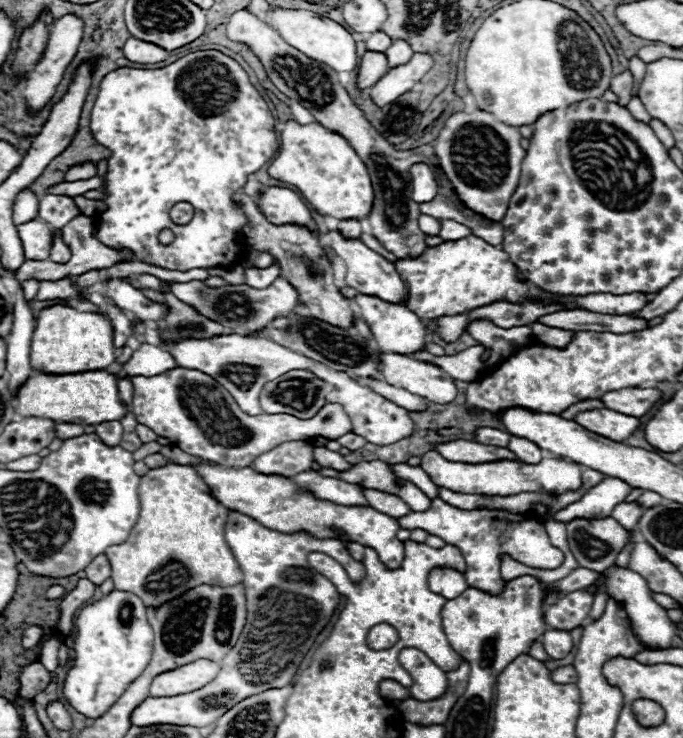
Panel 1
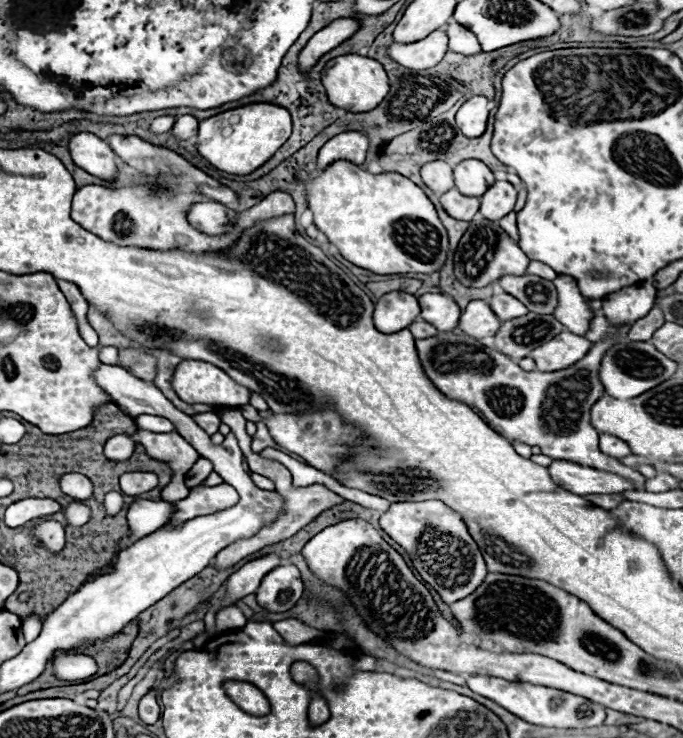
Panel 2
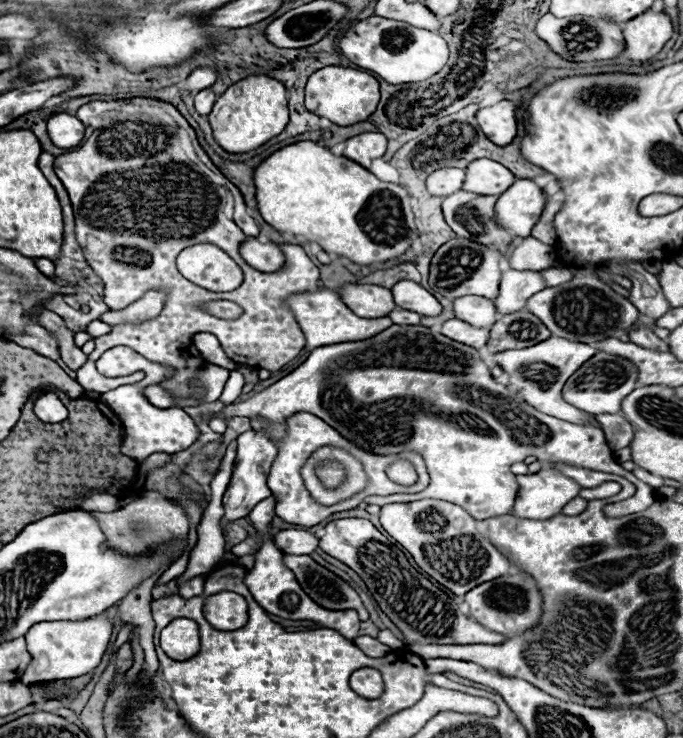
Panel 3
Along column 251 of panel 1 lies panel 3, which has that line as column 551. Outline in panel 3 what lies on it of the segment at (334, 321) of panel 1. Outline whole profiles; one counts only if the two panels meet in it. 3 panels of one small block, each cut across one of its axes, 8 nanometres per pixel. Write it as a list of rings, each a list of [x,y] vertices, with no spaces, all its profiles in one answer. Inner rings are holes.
[[[548,198],[548,202],[550,202],[550,204],[546,204],[546,208],[544,208],[540,220],[538,220],[538,224],[536,224],[534,230],[532,230],[532,236],[538,238],[540,242],[546,242],[546,244],[550,244],[550,246],[556,246],[558,234],[556,234],[552,222],[554,222],[554,214],[560,210],[562,204],[560,204],[558,200],[554,200],[554,198]]]

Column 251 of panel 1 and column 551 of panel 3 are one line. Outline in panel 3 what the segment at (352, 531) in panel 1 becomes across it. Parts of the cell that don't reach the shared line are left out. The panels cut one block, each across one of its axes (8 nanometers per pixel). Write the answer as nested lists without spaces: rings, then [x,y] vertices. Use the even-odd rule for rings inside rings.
[[[556,468],[518,476],[518,484],[518,498],[510,514],[530,520],[548,520],[560,514],[560,510],[582,490],[582,486]]]

